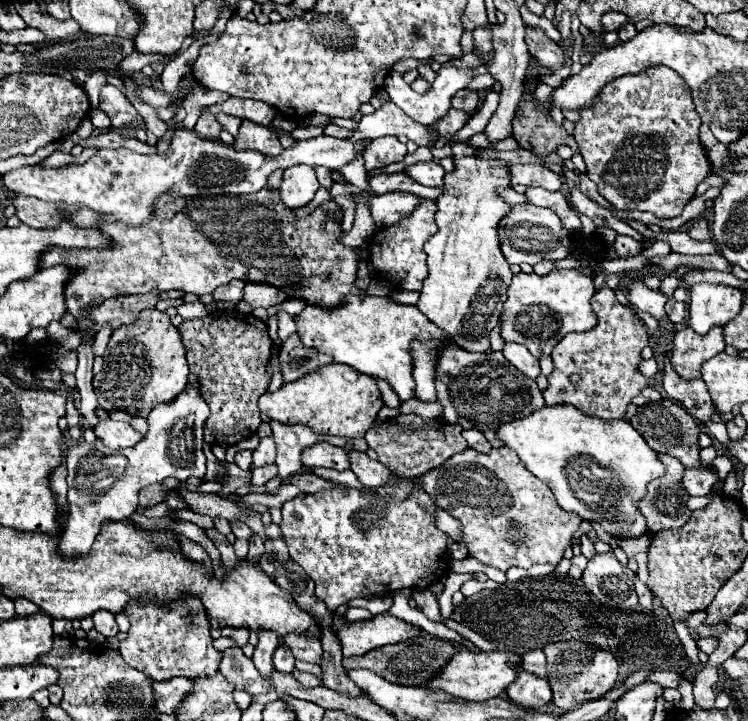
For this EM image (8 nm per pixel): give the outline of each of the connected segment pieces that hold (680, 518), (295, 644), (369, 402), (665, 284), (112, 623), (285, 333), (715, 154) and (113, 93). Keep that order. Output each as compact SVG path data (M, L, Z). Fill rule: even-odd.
M660 455L660 461L666 465L666 475L648 485L648 495L640 503L640 511L650 531L680 529L692 513L686 505L690 495L680 483L684 465L670 455Z
M284 635L282 645L288 647L294 655L294 659L308 661L308 663L320 663L322 659L322 647L320 641L314 637L300 637L300 635Z
M340 363L320 367L310 375L304 375L292 383L284 383L278 391L264 393L260 397L260 411L270 419L286 425L300 423L310 427L314 433L338 437L364 437L364 433L374 425L380 407L382 395L376 387L376 381Z
M678 267L678 269L674 269L674 275L669 275L662 279L662 293L672 297L674 291L679 286L680 275L684 275L688 271L690 271L688 267Z
M96 611L92 615L92 619L94 619L94 629L98 633L102 633L104 637L116 637L118 635L118 625L116 625L116 619L114 619L112 613Z
M286 312L277 314L278 316L278 336L283 343L292 333L297 331L296 324Z
M720 142L709 149L708 158L712 164L713 172L720 170L724 163L732 161L732 157L728 155L726 150L726 145Z
M104 85L100 91L100 109L110 117L112 127L122 127L136 117L132 103L124 99L124 93L114 85Z

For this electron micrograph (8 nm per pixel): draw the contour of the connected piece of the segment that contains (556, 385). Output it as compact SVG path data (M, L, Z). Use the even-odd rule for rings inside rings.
M609 287L597 291L592 297L592 307L598 317L598 325L588 333L566 335L552 351L554 369L548 377L544 391L546 405L574 405L586 415L598 419L620 419L626 415L626 405L650 385L648 377L638 373L640 353L648 345L648 331L630 307L620 305L615 291ZM578 373L578 381L570 381L570 375Z

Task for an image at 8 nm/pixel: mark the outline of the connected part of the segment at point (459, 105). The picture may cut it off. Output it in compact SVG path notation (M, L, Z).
M464 89L464 91L458 91L454 97L452 97L452 107L456 109L462 109L462 111L474 111L478 107L478 91L470 91L470 89Z

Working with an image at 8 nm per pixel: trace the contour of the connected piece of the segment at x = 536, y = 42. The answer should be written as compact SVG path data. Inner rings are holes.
M526 27L526 43L530 49L530 55L538 61L538 65L548 67L552 71L560 69L564 65L564 51L548 39L548 35L540 27Z

